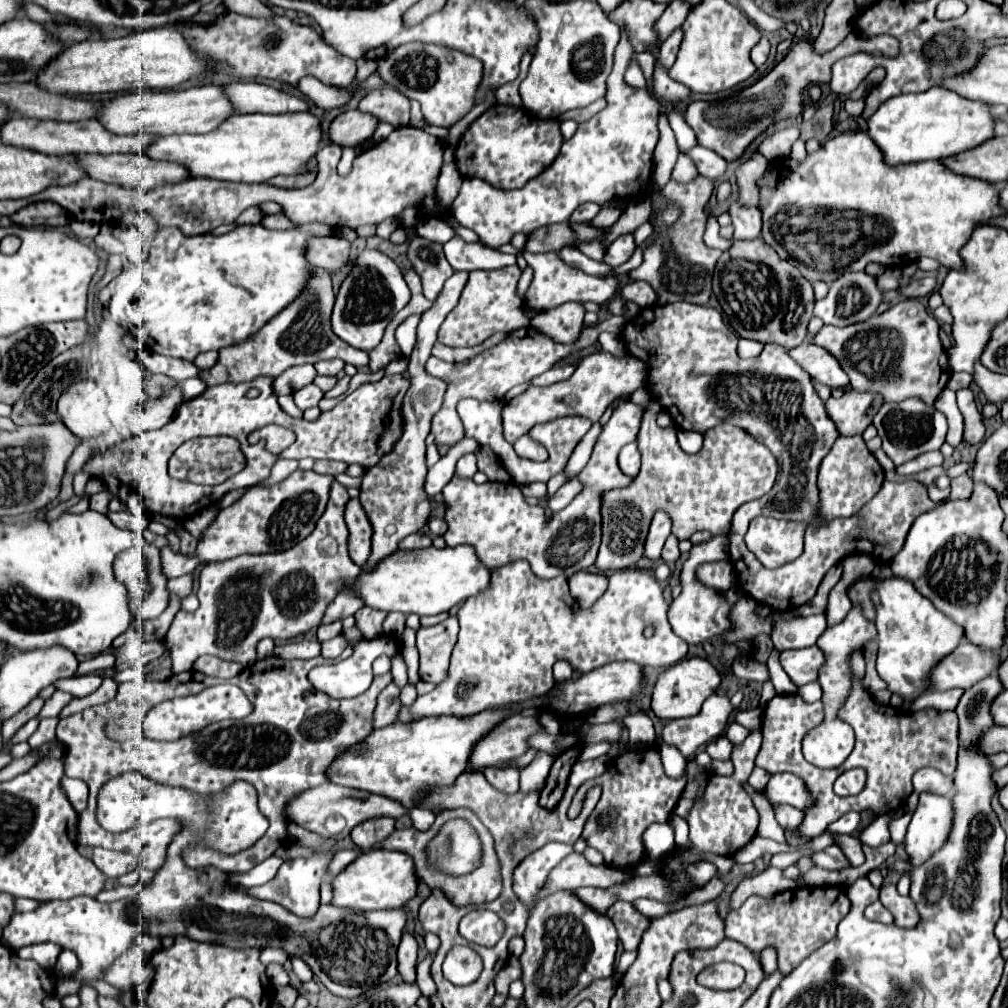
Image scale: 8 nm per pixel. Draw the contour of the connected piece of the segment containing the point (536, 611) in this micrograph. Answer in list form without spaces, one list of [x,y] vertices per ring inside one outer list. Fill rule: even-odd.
[[[517,560],[493,570],[489,588],[485,592],[479,592],[477,596],[469,596],[457,612],[461,630],[451,654],[449,678],[429,694],[417,696],[411,706],[401,706],[397,722],[413,722],[425,716],[469,718],[487,708],[509,708],[529,702],[531,698],[541,698],[553,688],[551,668],[557,660],[569,660],[573,670],[581,674],[617,660],[631,660],[639,666],[667,668],[669,664],[677,664],[677,660],[685,658],[687,644],[669,628],[669,604],[663,600],[663,588],[653,574],[641,570],[611,572],[605,594],[587,610],[571,604],[571,600],[563,596],[561,586],[563,576],[555,576],[549,580],[539,578],[533,574],[529,562],[525,560]],[[647,626],[655,628],[653,638],[643,636],[643,630]]]

